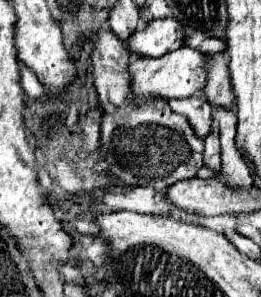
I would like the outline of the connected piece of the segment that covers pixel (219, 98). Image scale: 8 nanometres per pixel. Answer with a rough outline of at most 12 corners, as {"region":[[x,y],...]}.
{"region":[[205,55],[205,91],[211,105],[235,103],[229,57]]}

